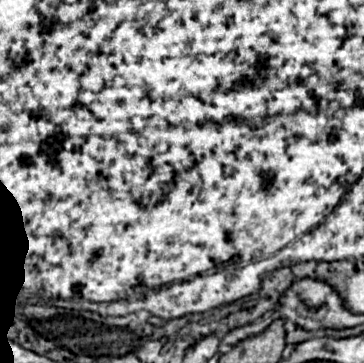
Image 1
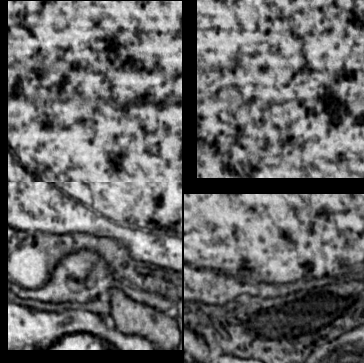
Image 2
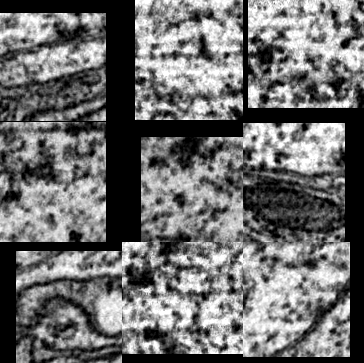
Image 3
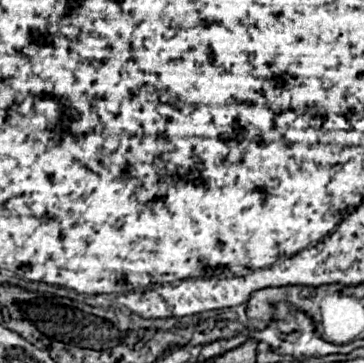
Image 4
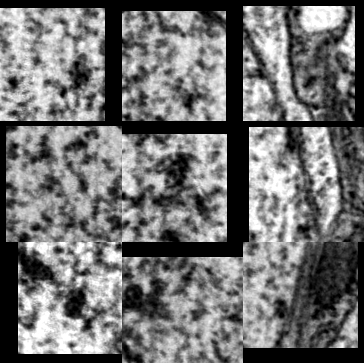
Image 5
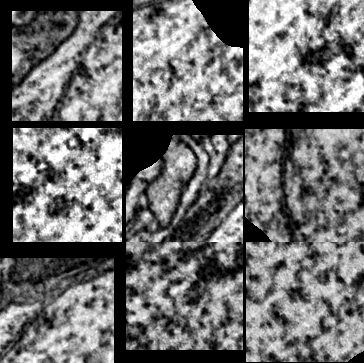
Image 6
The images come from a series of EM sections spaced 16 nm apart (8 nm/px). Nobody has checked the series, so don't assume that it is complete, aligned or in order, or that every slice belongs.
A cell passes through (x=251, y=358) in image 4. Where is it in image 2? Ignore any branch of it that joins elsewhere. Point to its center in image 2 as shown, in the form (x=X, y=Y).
(x=131, y=318)

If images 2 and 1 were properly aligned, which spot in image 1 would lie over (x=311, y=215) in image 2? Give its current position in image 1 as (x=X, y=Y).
(x=70, y=237)

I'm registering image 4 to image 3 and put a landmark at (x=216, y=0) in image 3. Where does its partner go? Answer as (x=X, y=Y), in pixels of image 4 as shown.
(x=228, y=7)

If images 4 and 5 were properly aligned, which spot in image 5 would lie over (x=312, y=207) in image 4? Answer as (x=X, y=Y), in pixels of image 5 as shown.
(x=203, y=47)

